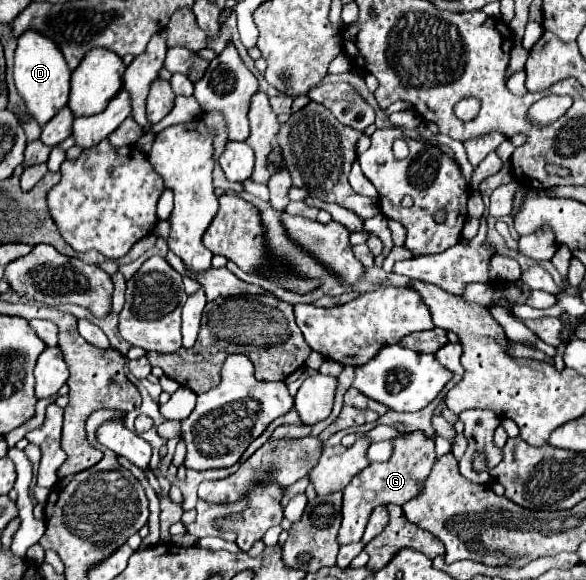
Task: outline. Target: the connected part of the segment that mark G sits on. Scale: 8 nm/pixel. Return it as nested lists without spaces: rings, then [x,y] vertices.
[[[412,431],[402,433],[400,437],[392,439],[392,457],[384,463],[370,463],[366,469],[362,469],[344,489],[344,505],[342,505],[342,525],[338,531],[338,543],[356,543],[362,539],[364,527],[368,523],[368,517],[374,507],[378,505],[404,505],[408,499],[416,497],[420,491],[420,481],[424,481],[432,469],[432,463],[436,459],[434,453],[434,439],[424,435],[424,431]]]

